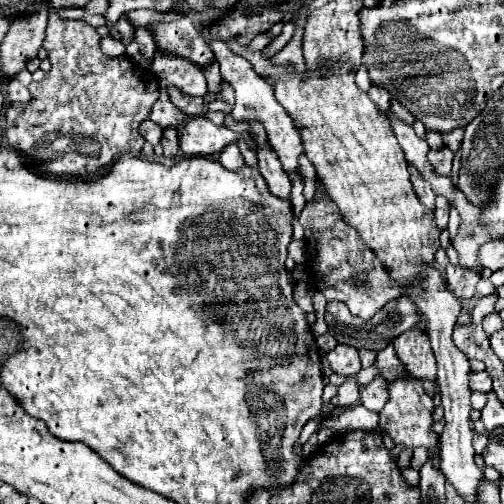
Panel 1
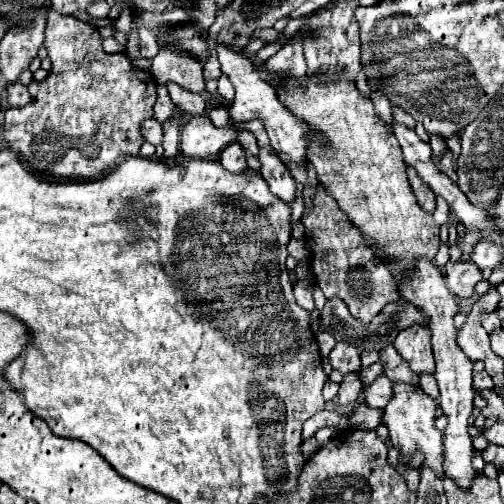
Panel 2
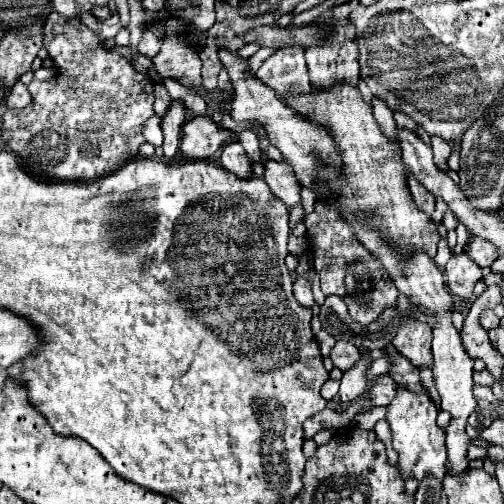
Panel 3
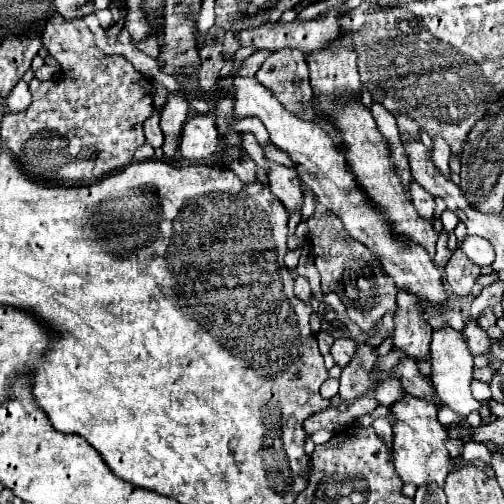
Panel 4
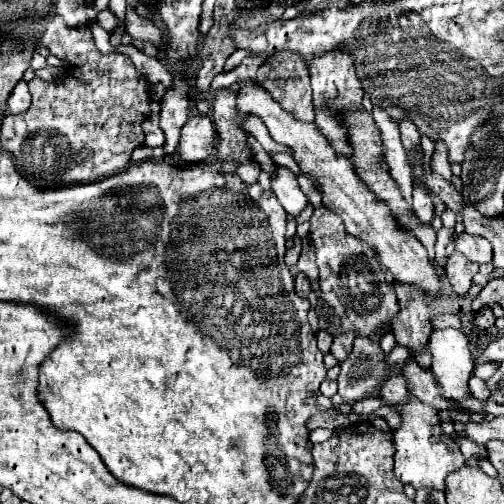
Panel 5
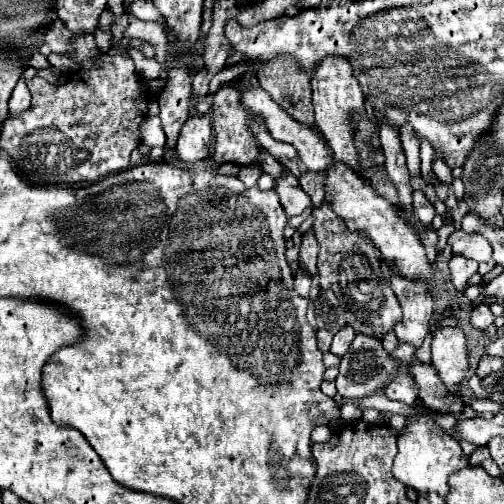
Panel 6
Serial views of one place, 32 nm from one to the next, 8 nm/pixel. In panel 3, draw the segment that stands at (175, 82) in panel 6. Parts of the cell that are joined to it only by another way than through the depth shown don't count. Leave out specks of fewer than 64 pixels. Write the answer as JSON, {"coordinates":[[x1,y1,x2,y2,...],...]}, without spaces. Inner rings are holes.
{"coordinates":[[172,102,168,114,162,118,162,130,164,130,164,156,172,158,178,152,178,144,180,144,180,128,184,124,186,118,186,110,180,102]]}

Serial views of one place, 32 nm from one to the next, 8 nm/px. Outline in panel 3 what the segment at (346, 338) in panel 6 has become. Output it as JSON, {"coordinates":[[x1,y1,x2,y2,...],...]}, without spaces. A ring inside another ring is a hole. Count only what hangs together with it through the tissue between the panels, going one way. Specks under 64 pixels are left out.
{"coordinates":[[336,342,336,346,330,352,330,360,336,368,340,368,342,372,346,372,348,368,352,368,352,364,356,364,356,360,360,358,360,352,354,344,348,342]]}

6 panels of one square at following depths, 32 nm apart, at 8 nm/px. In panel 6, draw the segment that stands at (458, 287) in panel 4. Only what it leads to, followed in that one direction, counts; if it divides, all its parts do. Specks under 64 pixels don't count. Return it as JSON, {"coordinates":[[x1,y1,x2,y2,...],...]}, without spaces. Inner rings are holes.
{"coordinates":[[456,254,450,258,448,268,450,268,450,280,456,292,464,292,468,288,470,276,478,272,478,264,474,260,464,260,464,258,458,258]]}

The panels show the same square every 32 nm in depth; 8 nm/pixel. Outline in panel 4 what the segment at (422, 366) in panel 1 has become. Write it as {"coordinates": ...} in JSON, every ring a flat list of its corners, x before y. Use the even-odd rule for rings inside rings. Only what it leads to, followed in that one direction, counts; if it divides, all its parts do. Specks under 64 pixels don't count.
{"coordinates":[[400,290,396,310,396,332,394,346,400,348,408,358,420,362,430,358,432,328,422,320,422,306,414,294]]}

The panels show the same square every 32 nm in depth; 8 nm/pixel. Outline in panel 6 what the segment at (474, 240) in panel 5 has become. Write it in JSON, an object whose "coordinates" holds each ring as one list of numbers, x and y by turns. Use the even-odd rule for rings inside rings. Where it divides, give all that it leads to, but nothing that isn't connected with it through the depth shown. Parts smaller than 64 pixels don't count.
{"coordinates":[[456,230,448,238,448,244,452,246,454,254,462,254,470,260,476,260,476,262,490,262,492,260,492,246,480,234,466,234,462,230]]}

